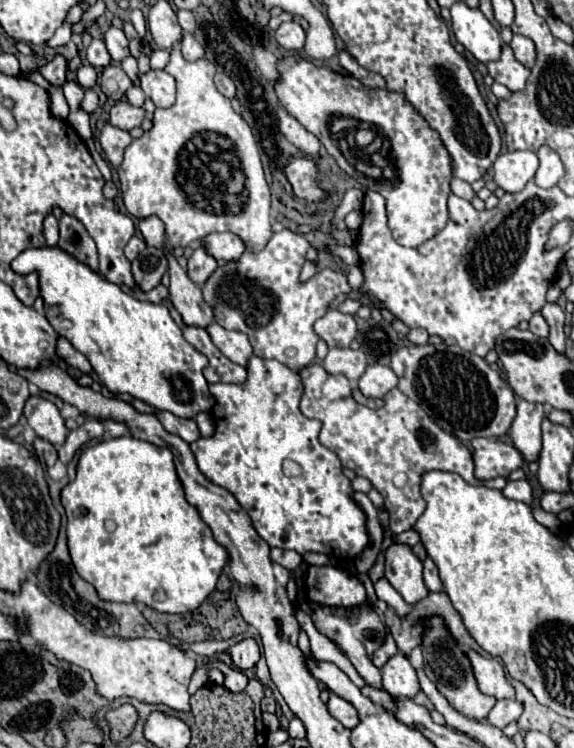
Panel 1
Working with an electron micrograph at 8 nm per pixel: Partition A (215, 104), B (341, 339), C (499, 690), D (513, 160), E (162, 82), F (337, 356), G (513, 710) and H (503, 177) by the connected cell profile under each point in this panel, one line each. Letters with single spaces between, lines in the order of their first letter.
A
B
C
D H
E
F
G

